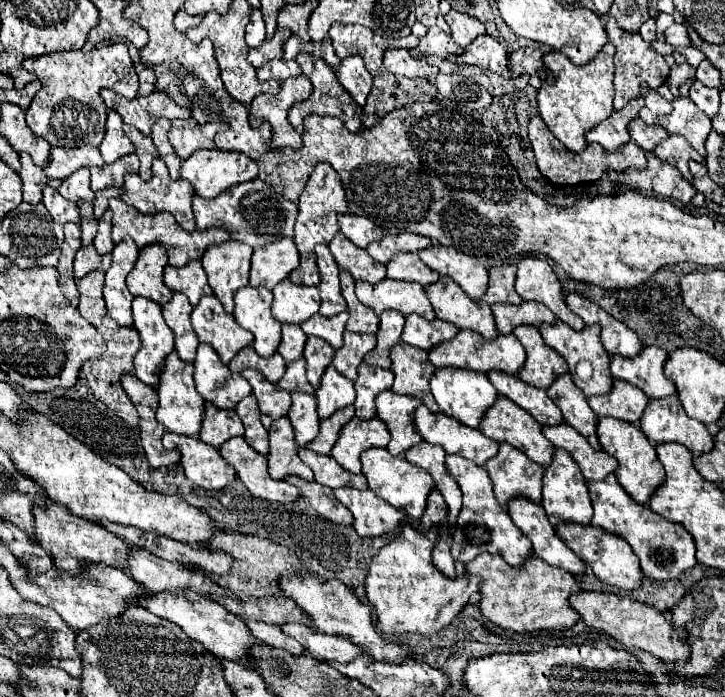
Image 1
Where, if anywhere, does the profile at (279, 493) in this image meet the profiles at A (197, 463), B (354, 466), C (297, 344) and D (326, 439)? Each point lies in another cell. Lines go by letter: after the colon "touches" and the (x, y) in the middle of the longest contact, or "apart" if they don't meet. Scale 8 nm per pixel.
A: touches (227, 462)
B: apart
C: apart
D: apart

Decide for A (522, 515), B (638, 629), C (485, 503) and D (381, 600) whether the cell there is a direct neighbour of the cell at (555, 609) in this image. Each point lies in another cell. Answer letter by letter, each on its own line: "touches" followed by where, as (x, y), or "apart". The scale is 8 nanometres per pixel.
A: touches (552, 565)
B: touches (572, 606)
C: touches (500, 556)
D: touches (475, 574)

